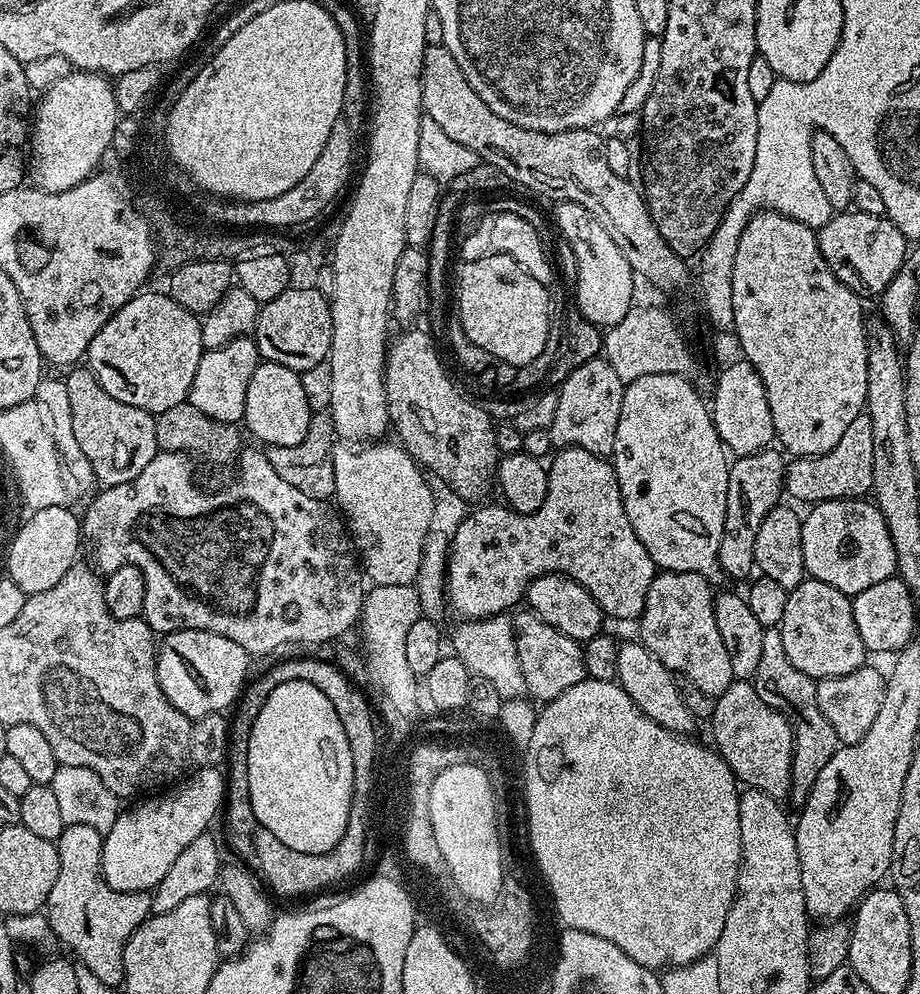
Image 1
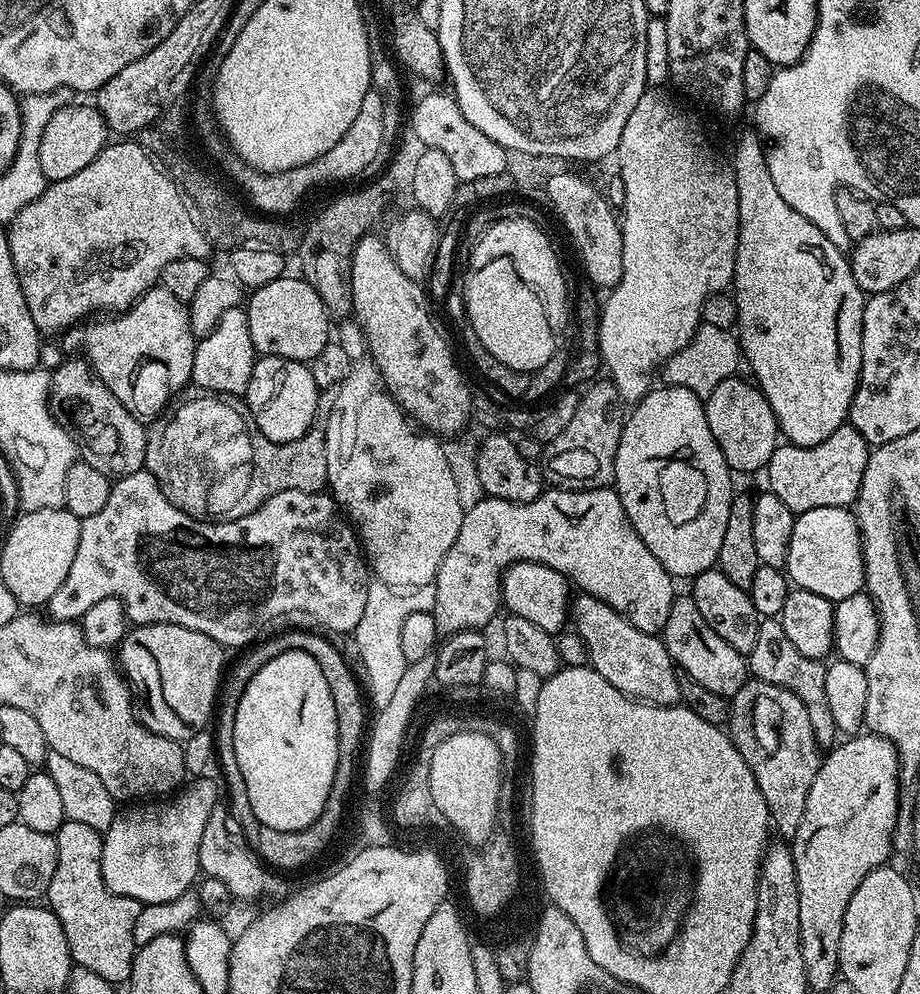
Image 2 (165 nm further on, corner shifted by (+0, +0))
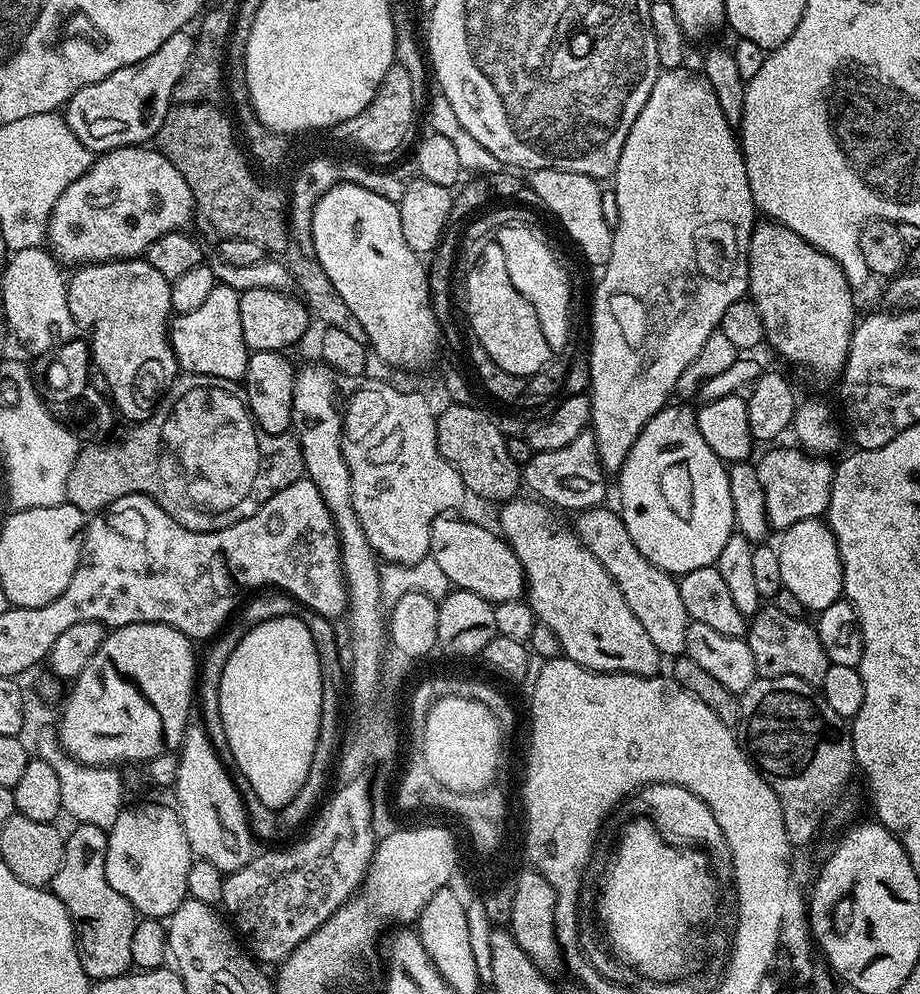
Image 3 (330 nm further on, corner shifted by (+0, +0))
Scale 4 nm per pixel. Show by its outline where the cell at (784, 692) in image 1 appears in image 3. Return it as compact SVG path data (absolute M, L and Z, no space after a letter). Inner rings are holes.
M775 606L761 607L755 616L748 620L746 639L750 654L754 654L754 666L757 677L793 676L802 678L806 683L818 686L826 678L828 655L816 633L815 623L807 619L782 614Z

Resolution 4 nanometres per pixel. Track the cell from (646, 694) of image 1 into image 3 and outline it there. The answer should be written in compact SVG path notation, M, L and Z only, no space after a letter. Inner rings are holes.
M536 498L520 499L499 505L499 531L522 562L529 606L539 623L554 630L561 653L591 672L657 675L662 663L658 646L650 642L642 622L634 618L634 610L626 606L626 598L622 598L622 590L618 590L606 566L590 554L575 531L569 525L567 528L549 505Z

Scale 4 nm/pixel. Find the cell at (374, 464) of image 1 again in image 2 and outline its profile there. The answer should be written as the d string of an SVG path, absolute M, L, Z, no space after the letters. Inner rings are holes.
M353 370L345 378L340 397L327 413L328 424L323 425L327 487L350 521L371 575L397 590L421 588L435 581L442 558L446 558L450 546L454 546L454 538L458 538L458 530L462 530L466 508L463 503L460 505L460 488L440 445L443 443L435 435L413 427L404 409L387 391L380 386L375 388L371 378L359 372Z

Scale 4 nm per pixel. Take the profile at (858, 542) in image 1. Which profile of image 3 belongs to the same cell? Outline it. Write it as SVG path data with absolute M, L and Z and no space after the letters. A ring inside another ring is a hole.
M823 519L794 522L794 526L779 533L780 544L776 548L778 562L782 565L782 582L809 613L818 614L833 602L841 599L843 588L843 564L839 556L838 542L832 529Z

